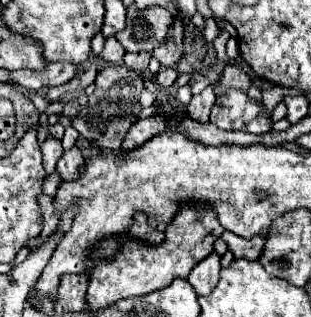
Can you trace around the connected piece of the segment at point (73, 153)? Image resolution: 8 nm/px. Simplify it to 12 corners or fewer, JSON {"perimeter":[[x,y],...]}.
{"perimeter":[[77,147],[65,151],[57,163],[63,181],[79,179],[85,159]]}

